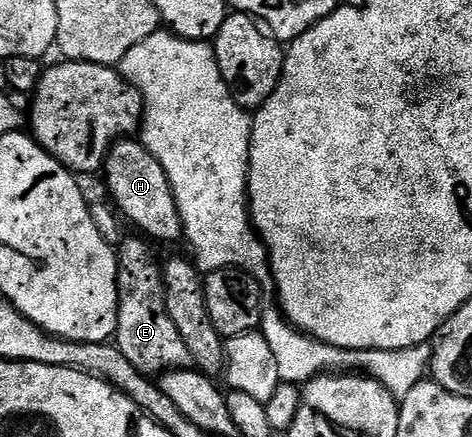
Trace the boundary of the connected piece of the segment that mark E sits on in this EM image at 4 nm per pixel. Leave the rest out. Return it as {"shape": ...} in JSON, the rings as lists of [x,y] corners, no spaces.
{"shape":[[[126,237],[117,250],[117,333],[115,345],[139,368],[139,372],[150,376],[160,376],[171,370],[183,370],[190,365],[187,344],[183,344],[183,336],[179,336],[179,328],[171,324],[171,316],[167,316],[165,307],[165,282],[161,278],[159,258],[153,255],[154,247],[144,237]]]}

